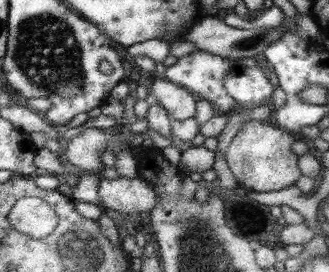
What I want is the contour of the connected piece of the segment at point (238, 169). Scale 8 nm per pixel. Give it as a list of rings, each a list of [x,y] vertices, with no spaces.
[[[252,121],[246,123],[240,129],[240,133],[230,141],[230,145],[224,151],[224,159],[228,169],[236,177],[240,189],[258,191],[258,193],[280,191],[286,187],[294,187],[296,181],[300,179],[298,155],[294,155],[290,147],[292,147],[292,137],[284,133],[278,125]]]

